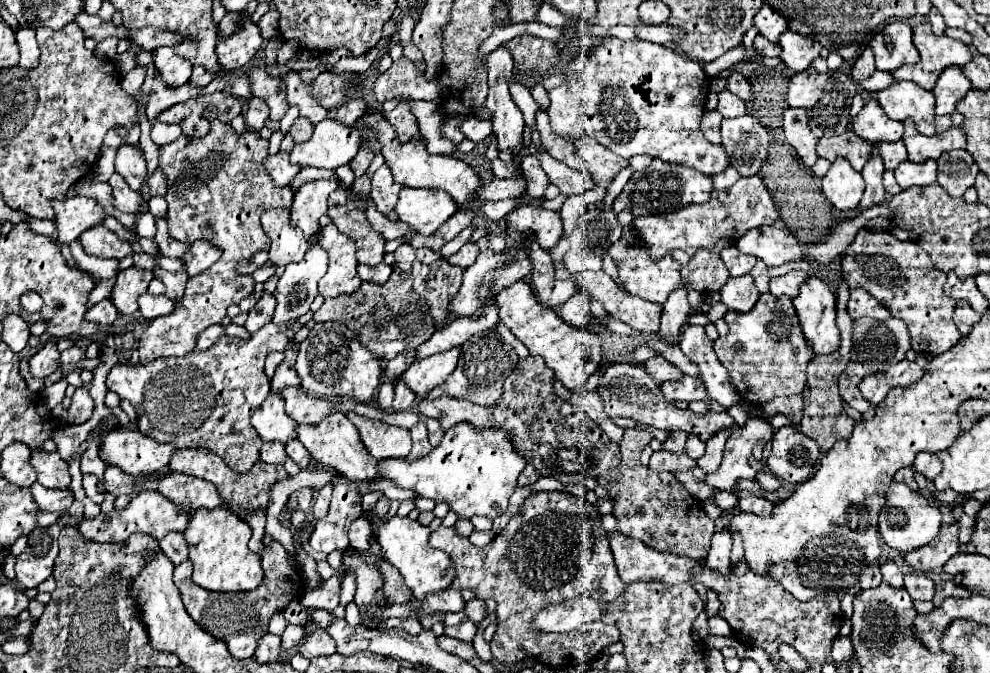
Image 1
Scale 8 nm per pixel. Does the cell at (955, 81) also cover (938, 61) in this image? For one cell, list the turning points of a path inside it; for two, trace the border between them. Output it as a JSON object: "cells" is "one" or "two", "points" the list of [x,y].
{"cells":"two","points":[[932,91],[936,86],[939,76],[944,72],[944,69],[951,68],[952,65],[962,68]]}

